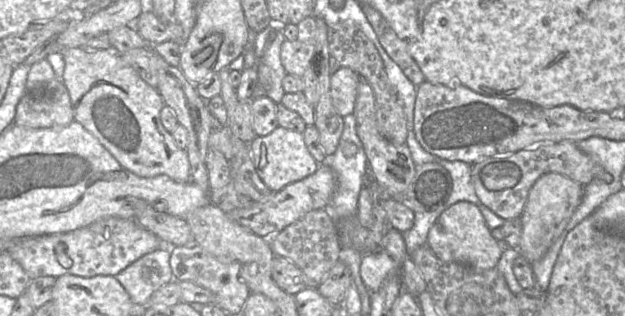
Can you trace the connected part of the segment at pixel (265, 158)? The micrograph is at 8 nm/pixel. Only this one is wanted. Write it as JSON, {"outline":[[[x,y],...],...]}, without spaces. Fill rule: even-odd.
{"outline":[[[281,126],[266,136],[256,135],[249,143],[249,152],[258,175],[272,192],[304,179],[313,174],[319,166],[308,151],[302,133]]]}

